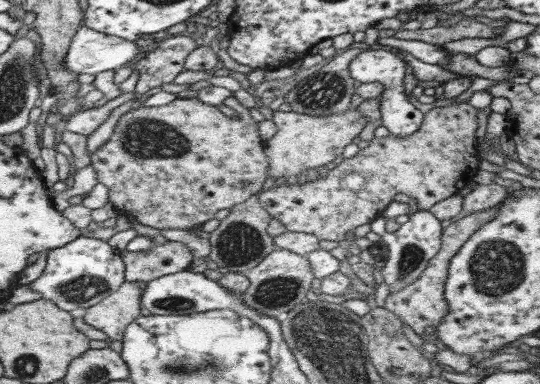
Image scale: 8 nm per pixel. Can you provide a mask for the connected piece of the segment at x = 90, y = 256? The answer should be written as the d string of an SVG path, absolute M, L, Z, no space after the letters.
M79 236L64 246L48 250L46 254L46 267L41 276L26 285L42 293L42 299L54 302L60 309L70 311L94 306L116 292L125 281L122 256L107 241Z

